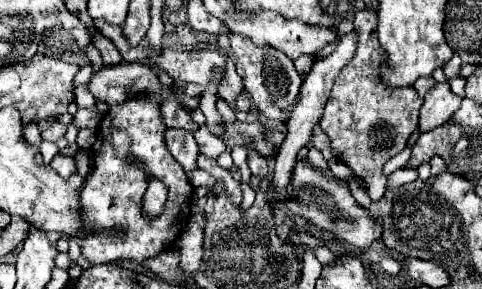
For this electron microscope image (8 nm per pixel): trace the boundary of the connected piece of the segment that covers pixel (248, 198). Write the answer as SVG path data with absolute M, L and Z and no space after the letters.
M240 181L240 183L241 183L240 184L241 190L243 193L243 199L242 199L239 207L242 211L245 211L254 202L255 197L256 197L256 193L247 183L244 183L243 181Z

